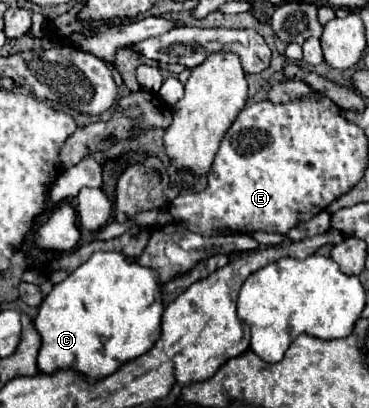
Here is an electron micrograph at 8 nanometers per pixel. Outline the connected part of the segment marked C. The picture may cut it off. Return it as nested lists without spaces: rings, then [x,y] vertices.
[[[94,252],[42,300],[34,326],[42,338],[38,372],[72,370],[88,384],[114,374],[122,364],[142,356],[158,340],[164,304],[156,272],[130,262],[120,252]]]

